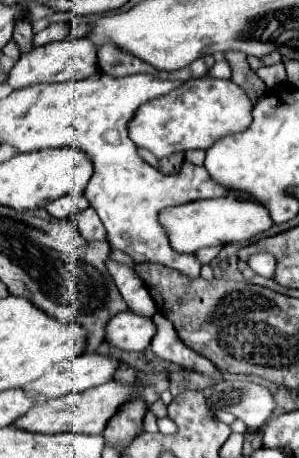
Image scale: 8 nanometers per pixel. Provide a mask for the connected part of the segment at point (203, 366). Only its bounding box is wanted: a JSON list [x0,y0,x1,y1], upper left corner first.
[150,314,224,382]

